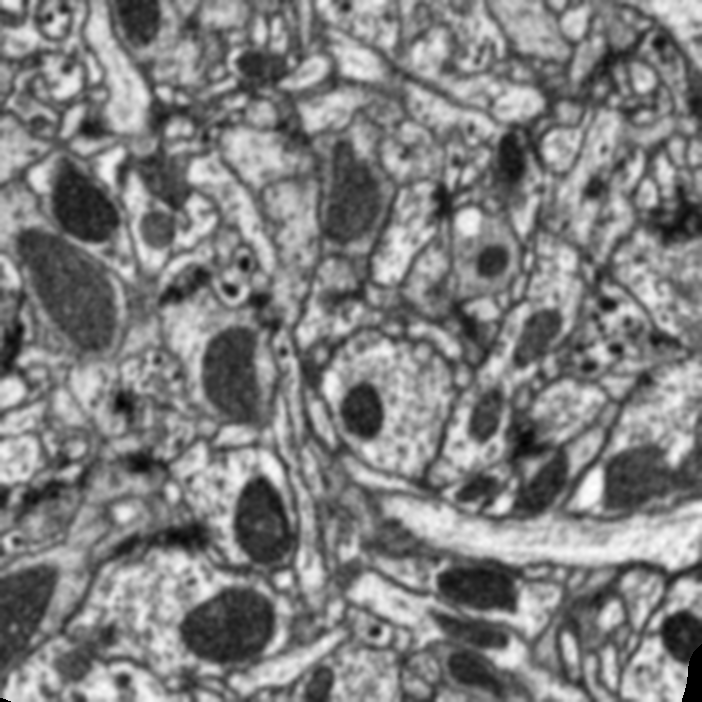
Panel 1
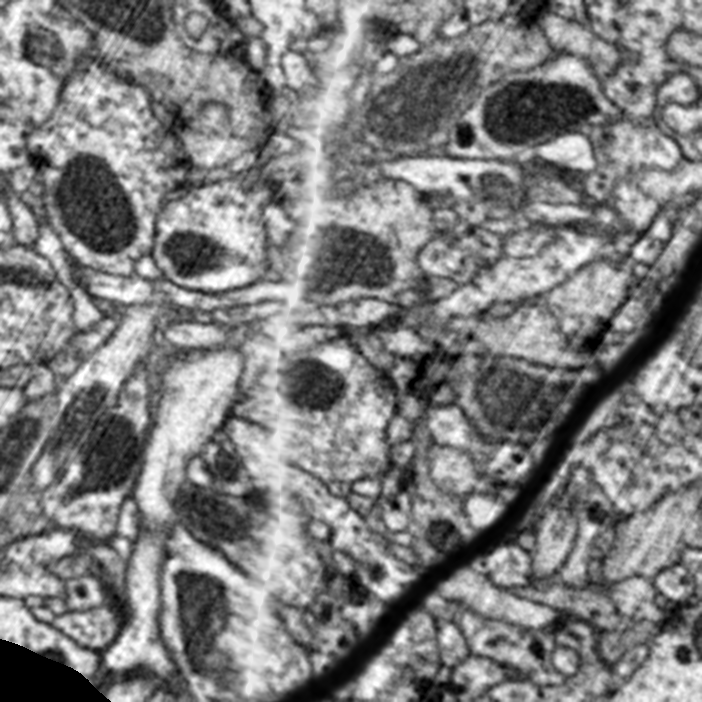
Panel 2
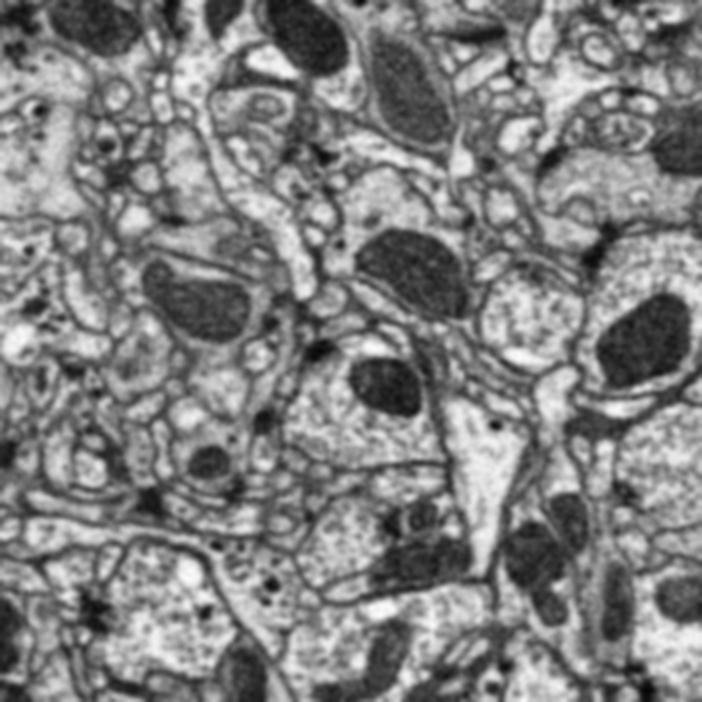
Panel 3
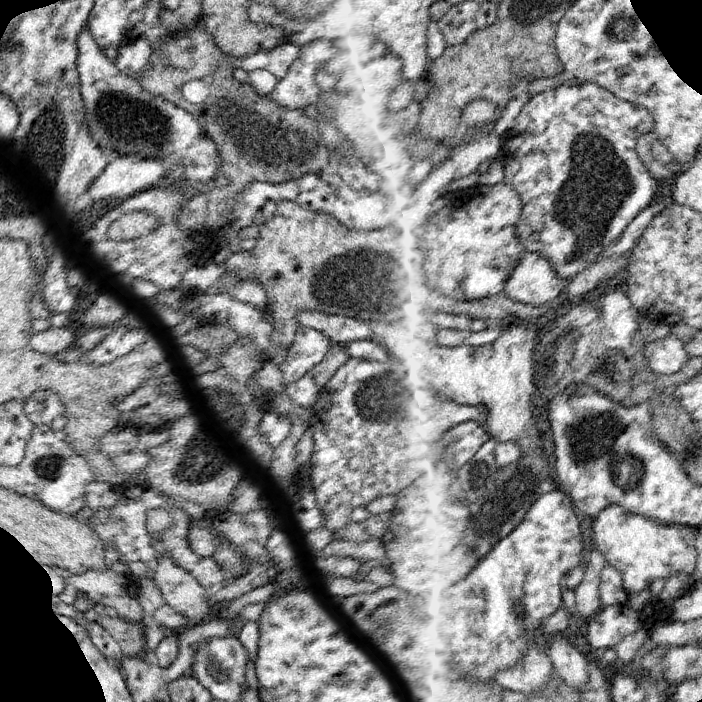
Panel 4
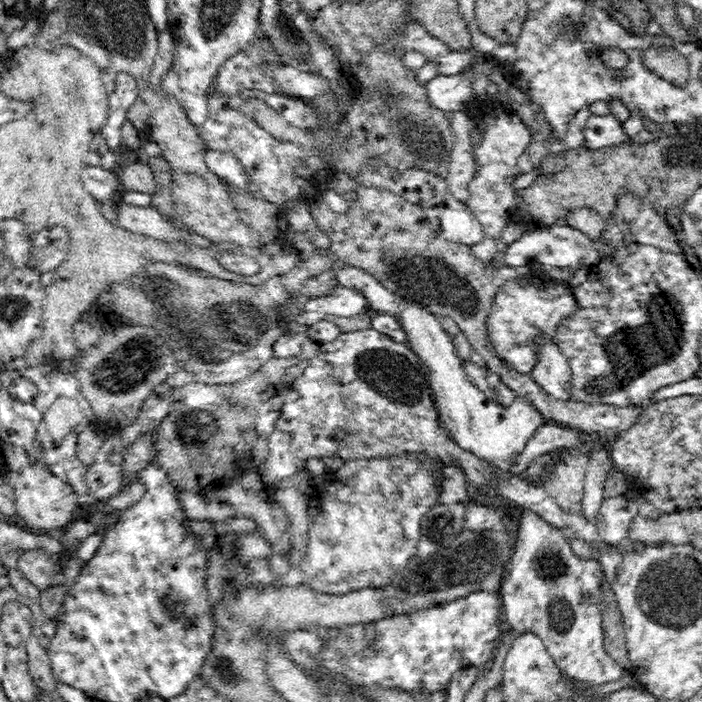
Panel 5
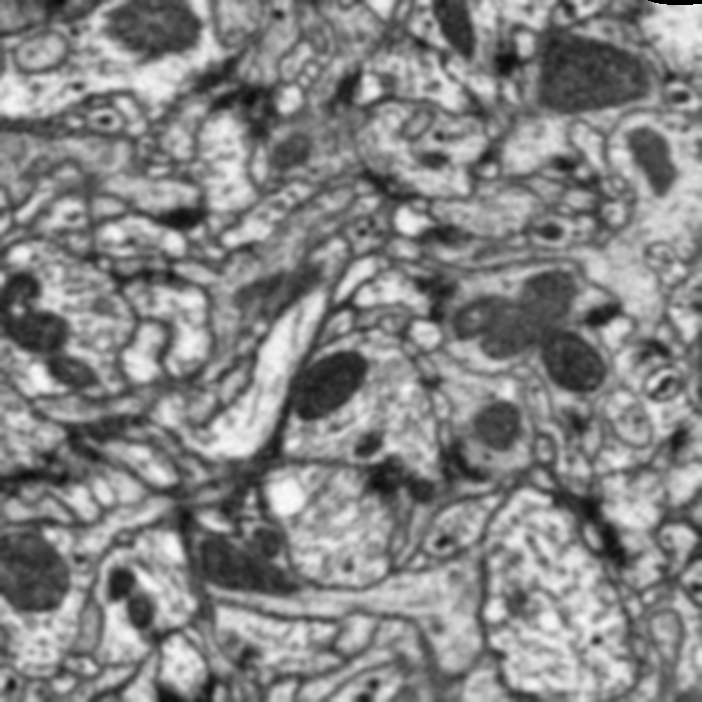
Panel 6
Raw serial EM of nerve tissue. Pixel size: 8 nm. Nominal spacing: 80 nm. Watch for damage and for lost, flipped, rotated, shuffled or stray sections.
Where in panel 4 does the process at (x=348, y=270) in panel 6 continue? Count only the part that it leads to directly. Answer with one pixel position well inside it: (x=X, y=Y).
(x=337, y=328)

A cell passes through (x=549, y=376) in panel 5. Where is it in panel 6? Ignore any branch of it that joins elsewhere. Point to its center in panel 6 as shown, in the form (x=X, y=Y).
(x=139, y=363)

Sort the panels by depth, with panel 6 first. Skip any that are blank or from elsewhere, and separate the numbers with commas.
6, 5, 4, 3, 2, 1

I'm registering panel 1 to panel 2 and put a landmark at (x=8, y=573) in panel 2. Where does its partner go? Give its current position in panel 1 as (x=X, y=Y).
(x=596, y=680)

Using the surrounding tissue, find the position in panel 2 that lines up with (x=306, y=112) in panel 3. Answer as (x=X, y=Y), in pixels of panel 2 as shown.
(x=506, y=176)

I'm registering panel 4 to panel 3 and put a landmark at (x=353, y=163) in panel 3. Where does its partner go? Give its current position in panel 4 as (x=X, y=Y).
(x=249, y=219)

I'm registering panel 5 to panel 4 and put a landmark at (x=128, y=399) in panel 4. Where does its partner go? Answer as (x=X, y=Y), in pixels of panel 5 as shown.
(x=118, y=280)

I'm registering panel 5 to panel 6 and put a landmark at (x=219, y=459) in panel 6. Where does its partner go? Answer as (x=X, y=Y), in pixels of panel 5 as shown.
(x=487, y=444)

